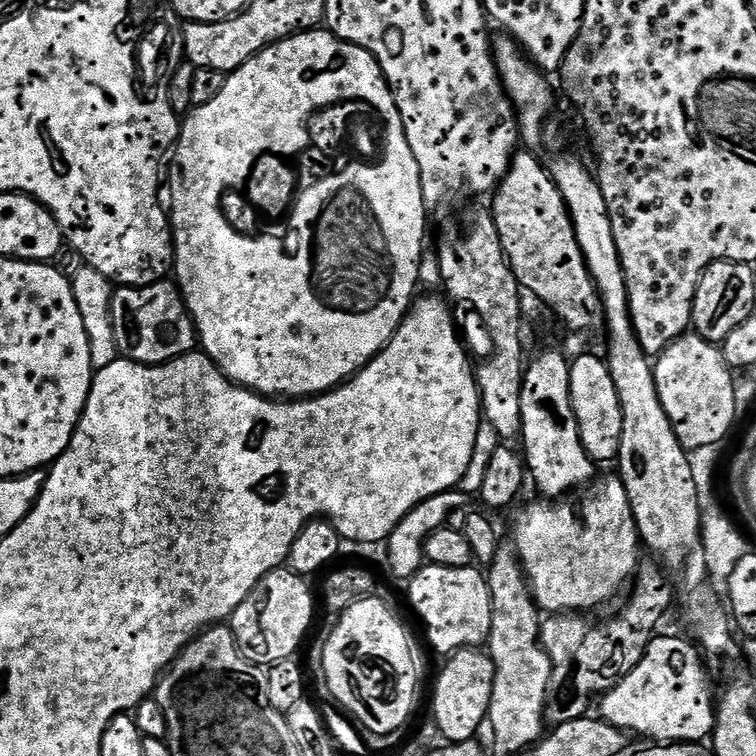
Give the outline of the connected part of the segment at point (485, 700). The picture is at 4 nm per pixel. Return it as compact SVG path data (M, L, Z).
M461 648L459 652L453 652L447 657L444 669L436 680L436 689L432 692L432 716L431 719L438 726L441 737L449 744L466 742L477 739L476 731L485 727L488 719L488 707L490 706L490 694L494 690L494 662L487 651L474 648Z

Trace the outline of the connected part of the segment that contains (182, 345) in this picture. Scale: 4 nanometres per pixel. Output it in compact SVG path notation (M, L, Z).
M168 278L141 288L117 287L112 293L112 325L120 356L139 364L165 364L193 351L198 344L196 325L188 315L184 295Z

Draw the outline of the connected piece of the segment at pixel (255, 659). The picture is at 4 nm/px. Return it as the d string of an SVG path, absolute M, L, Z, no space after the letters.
M287 566L276 568L250 590L246 602L234 610L230 627L244 657L252 664L271 666L297 655L312 624L312 588L305 577Z

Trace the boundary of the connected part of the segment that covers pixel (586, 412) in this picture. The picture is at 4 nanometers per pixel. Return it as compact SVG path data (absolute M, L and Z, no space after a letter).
M580 356L570 364L570 398L574 406L574 414L578 422L578 430L582 438L582 446L593 462L600 460L615 461L620 455L622 442L622 402L618 402L618 390L614 390L614 378L610 378L610 370L603 359L596 356Z

